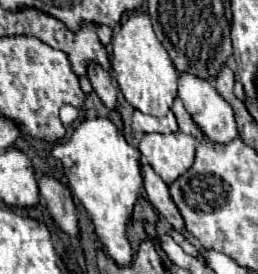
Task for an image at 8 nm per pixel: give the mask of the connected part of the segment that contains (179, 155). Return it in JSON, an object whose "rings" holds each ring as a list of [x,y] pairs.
{"rings":[[[180,131],[176,133],[148,133],[142,137],[138,151],[142,159],[164,179],[164,183],[176,181],[194,163],[194,151],[198,141]]]}

